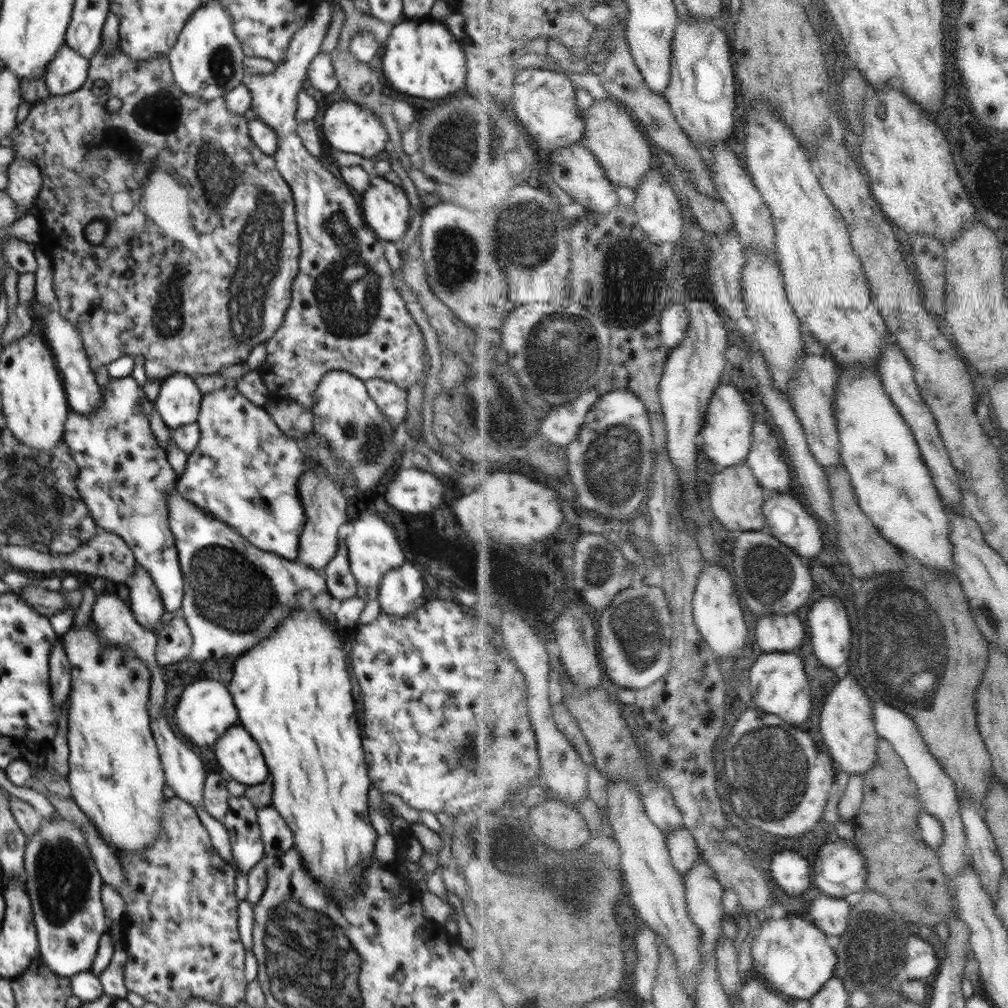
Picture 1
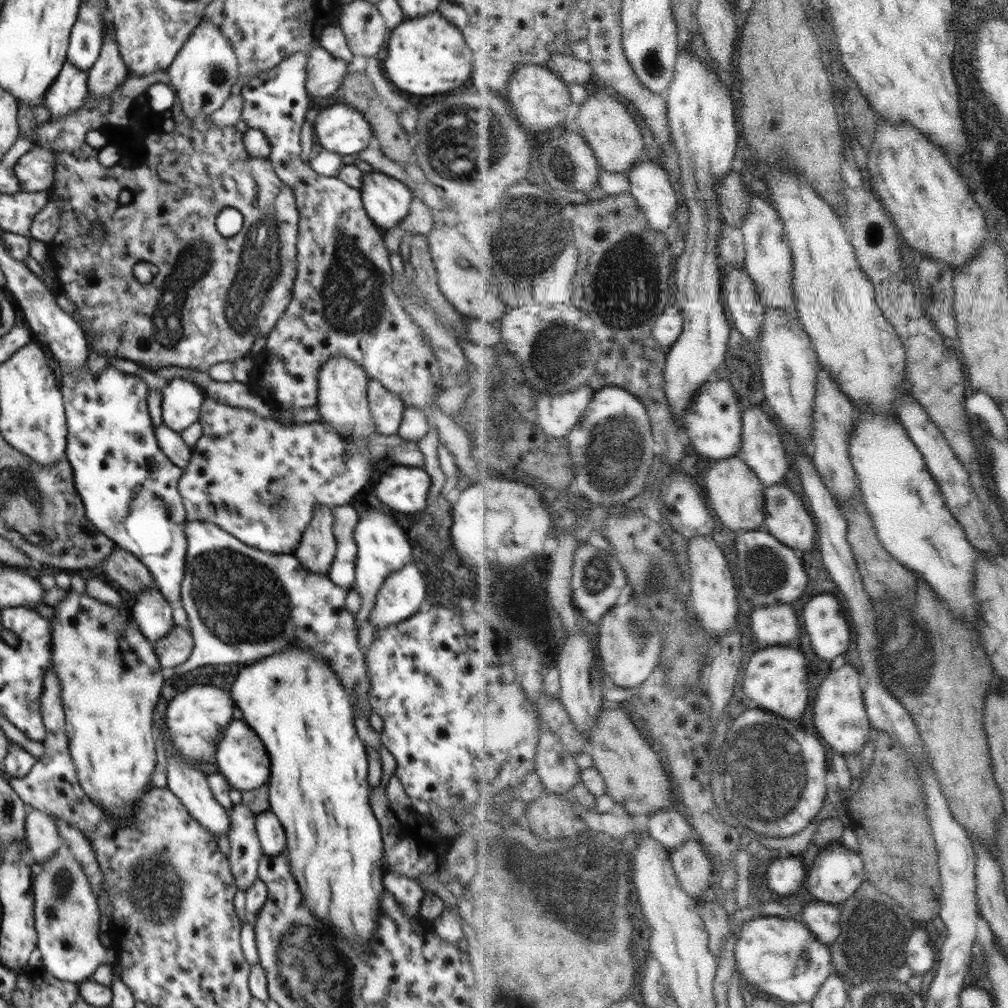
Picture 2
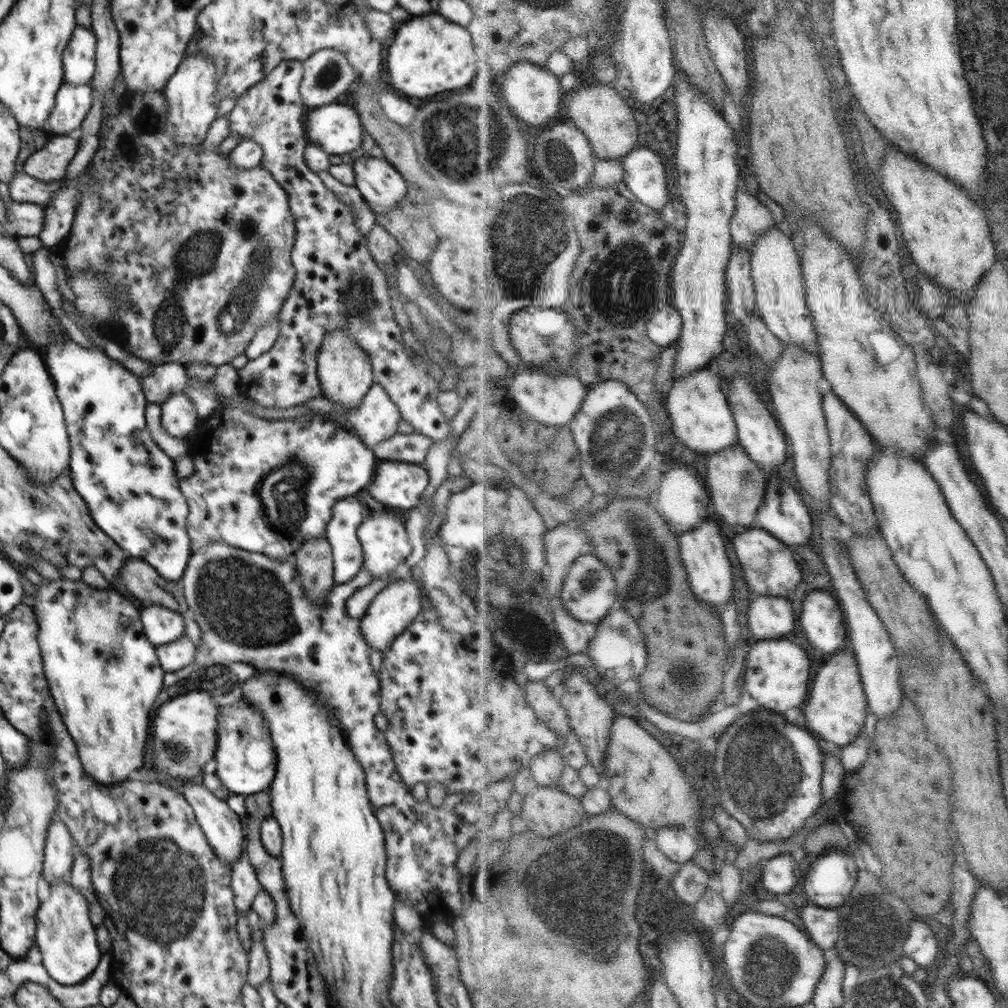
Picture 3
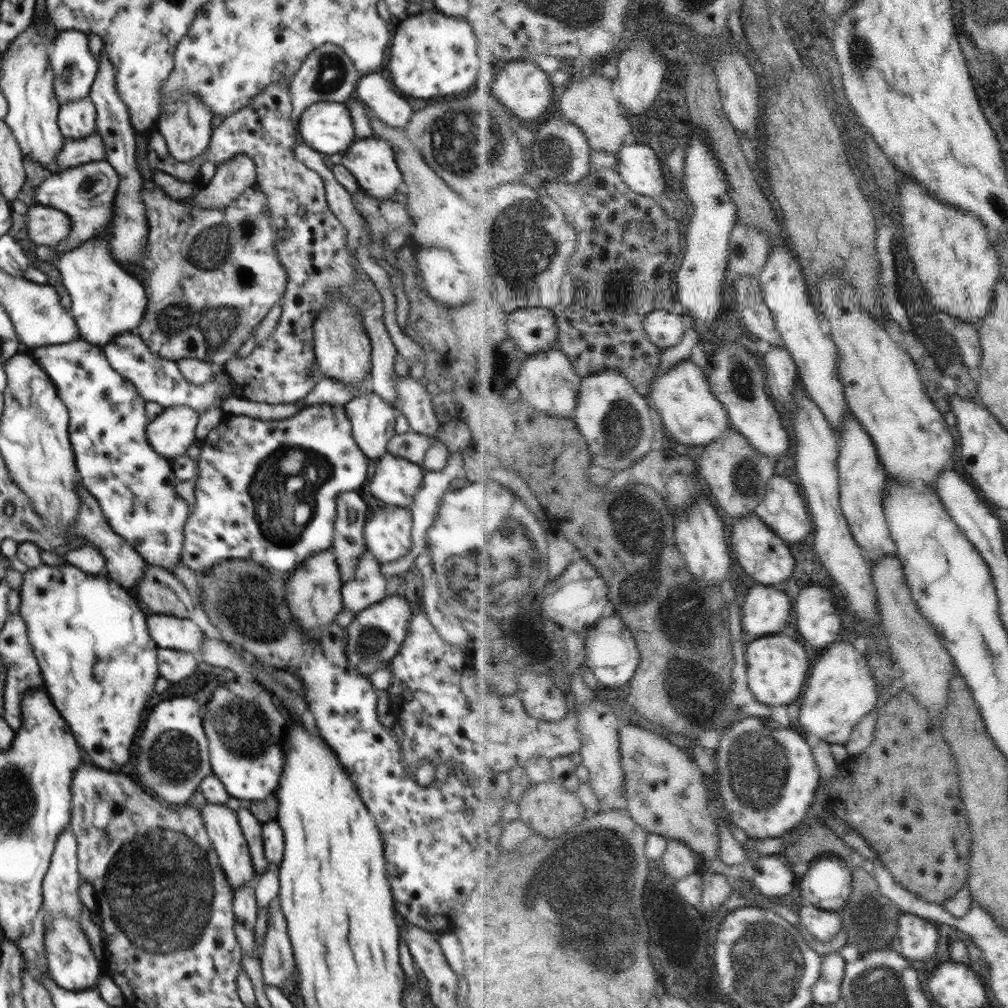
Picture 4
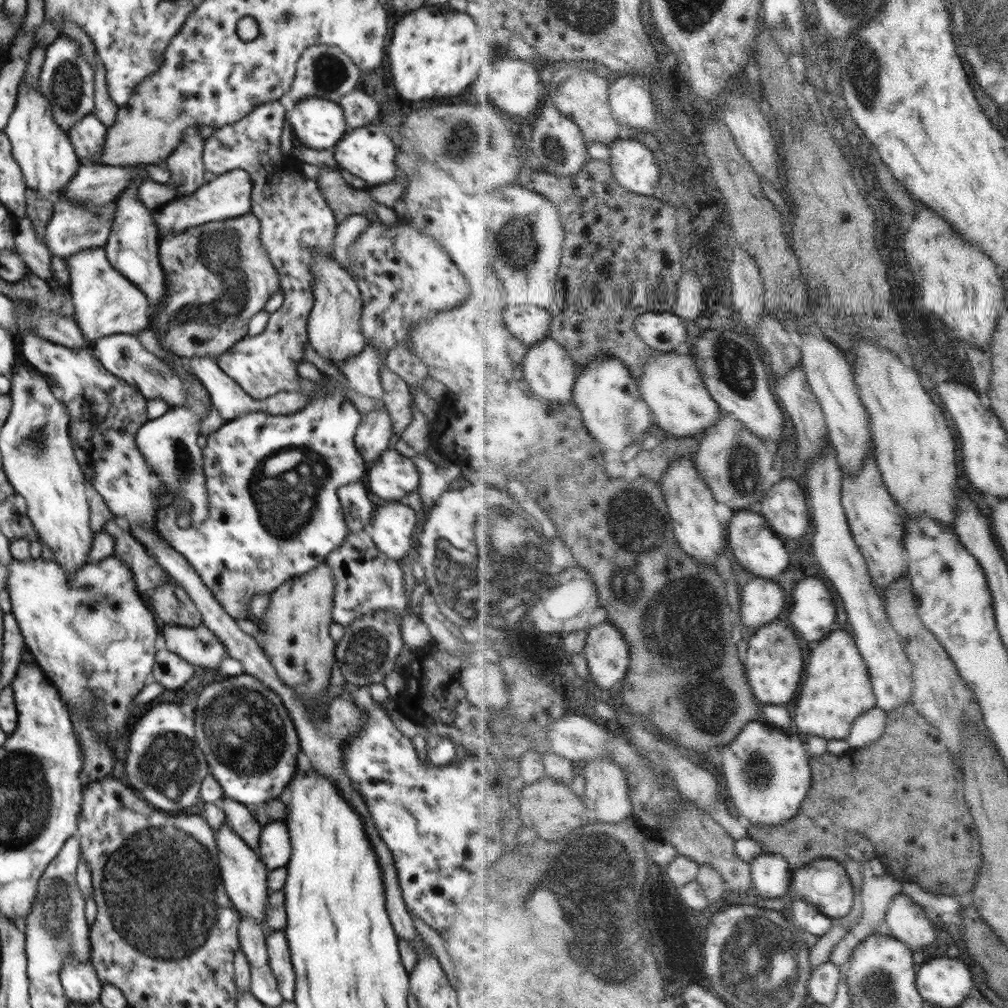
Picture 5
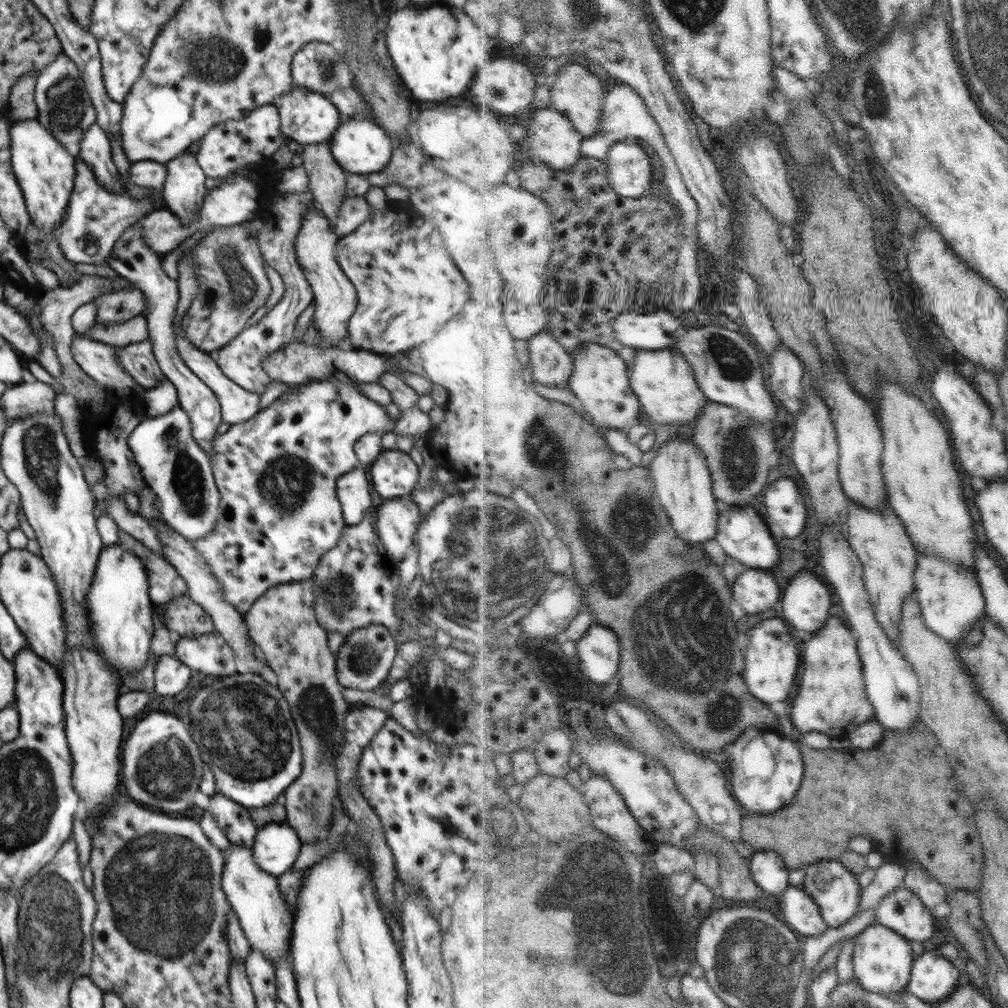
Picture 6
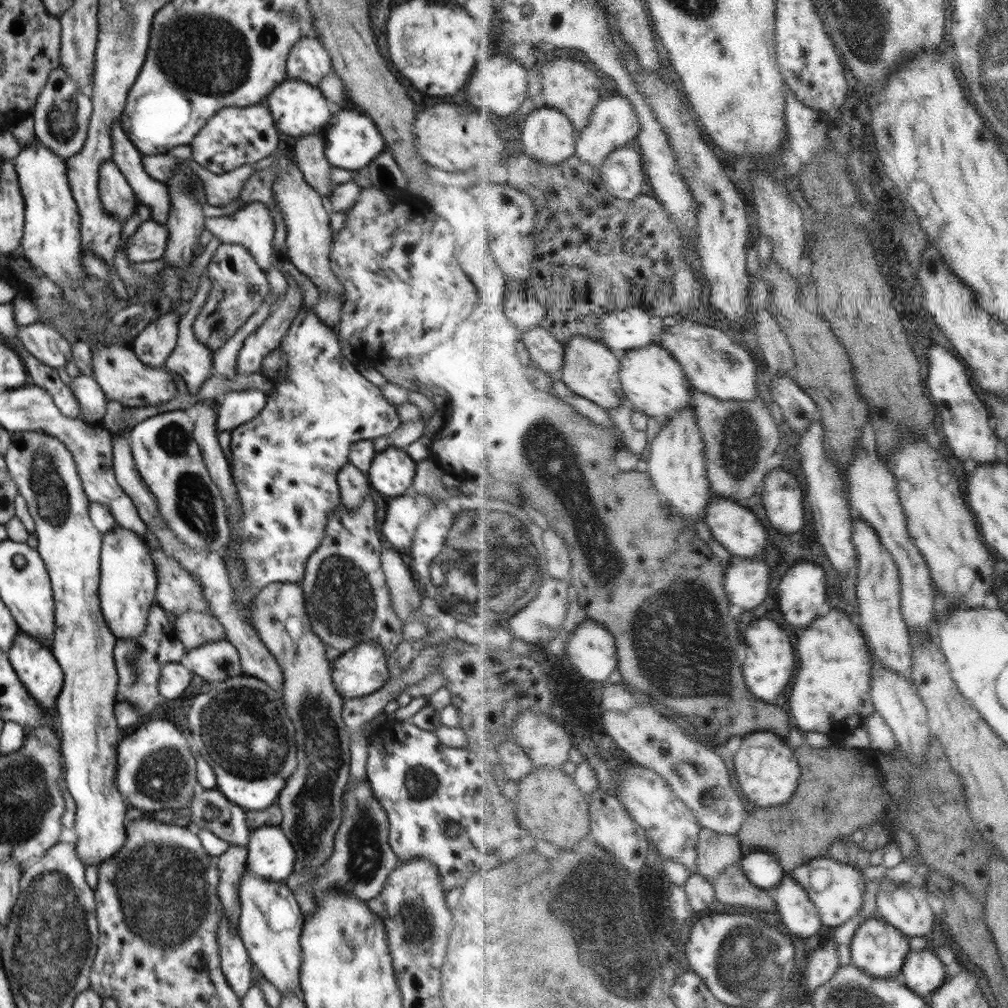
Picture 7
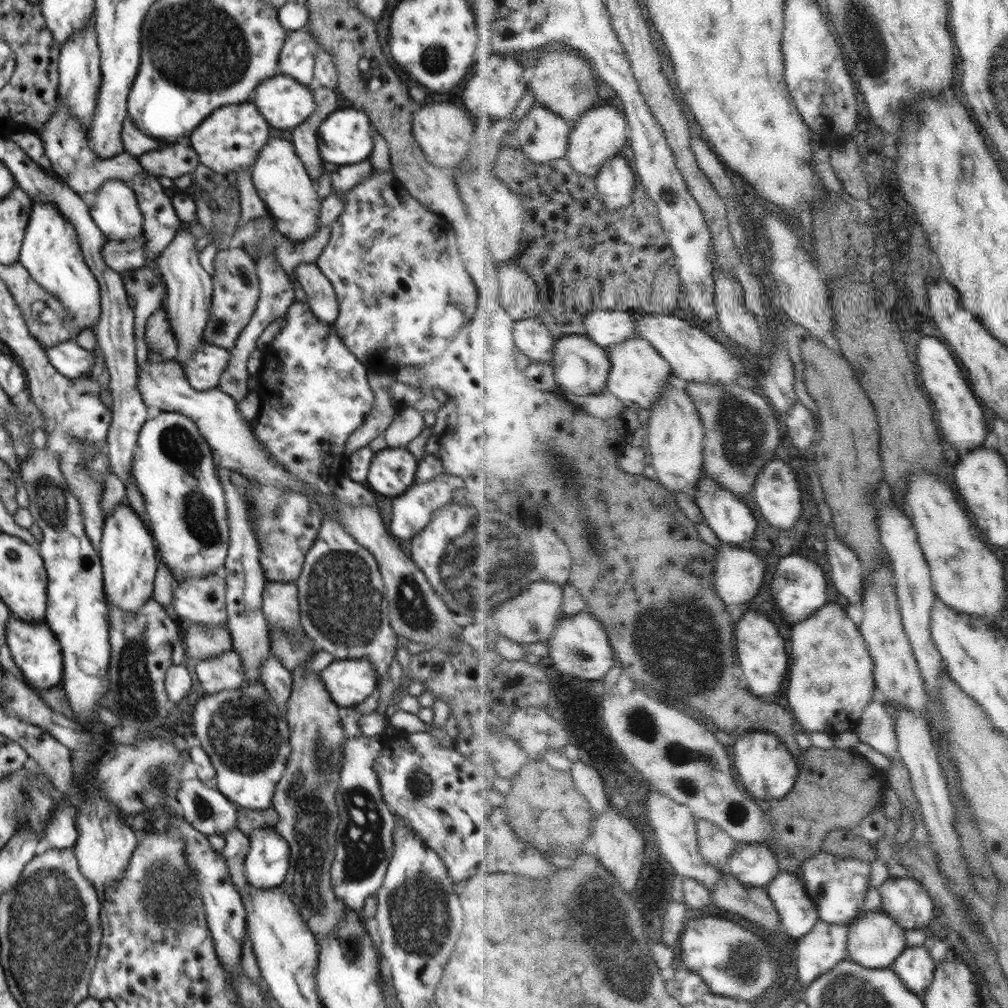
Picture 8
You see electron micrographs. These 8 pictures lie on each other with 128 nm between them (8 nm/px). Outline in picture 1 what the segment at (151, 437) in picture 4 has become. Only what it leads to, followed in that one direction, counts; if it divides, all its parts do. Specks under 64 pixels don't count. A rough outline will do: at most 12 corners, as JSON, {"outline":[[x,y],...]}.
{"outline":[[191,376],[163,379],[153,403],[170,430],[197,422]]}

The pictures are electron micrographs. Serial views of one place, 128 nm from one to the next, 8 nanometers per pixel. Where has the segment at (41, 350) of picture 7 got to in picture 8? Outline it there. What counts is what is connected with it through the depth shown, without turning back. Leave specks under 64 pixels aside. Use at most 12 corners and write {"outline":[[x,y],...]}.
{"outline":[[75,340],[43,347],[50,364],[68,378],[94,367],[92,352]]}

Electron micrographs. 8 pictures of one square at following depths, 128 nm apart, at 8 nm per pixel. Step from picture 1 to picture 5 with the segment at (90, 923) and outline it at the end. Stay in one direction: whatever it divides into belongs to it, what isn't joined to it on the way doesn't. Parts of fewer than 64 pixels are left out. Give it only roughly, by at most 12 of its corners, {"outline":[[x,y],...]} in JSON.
{"outline":[[67,960],[59,973],[74,1004],[98,1002],[102,982],[90,961]]}

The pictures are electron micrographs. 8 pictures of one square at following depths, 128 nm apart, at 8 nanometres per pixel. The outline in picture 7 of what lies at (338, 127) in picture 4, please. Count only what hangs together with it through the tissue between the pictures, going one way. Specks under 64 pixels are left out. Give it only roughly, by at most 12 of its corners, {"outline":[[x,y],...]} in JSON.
{"outline":[[288,78],[264,100],[294,138],[322,134],[334,112],[322,91]]}

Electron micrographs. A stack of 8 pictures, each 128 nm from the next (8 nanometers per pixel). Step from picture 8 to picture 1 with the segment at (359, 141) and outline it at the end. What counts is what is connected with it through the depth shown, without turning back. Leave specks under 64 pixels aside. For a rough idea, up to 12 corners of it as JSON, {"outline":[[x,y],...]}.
{"outline":[[370,177],[361,212],[378,238],[399,245],[409,228],[402,185]]}

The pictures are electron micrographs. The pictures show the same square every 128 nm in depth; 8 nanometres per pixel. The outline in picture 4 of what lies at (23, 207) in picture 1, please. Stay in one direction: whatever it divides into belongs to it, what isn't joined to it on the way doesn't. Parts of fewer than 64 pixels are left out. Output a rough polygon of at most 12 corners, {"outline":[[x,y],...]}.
{"outline":[[100,134],[66,139],[51,174],[106,160]]}

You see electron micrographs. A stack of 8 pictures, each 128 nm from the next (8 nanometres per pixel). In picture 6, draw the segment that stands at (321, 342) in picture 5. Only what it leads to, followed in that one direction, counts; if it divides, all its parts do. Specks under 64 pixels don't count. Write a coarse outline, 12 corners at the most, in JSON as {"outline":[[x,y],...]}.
{"outline":[[318,210],[294,240],[326,345],[347,344],[358,295]]}

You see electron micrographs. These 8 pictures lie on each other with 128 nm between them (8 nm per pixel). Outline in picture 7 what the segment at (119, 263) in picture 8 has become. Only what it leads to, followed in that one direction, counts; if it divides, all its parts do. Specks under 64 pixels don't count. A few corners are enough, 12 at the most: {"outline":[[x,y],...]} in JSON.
{"outline":[[150,218],[118,247],[131,262],[164,257],[166,225]]}

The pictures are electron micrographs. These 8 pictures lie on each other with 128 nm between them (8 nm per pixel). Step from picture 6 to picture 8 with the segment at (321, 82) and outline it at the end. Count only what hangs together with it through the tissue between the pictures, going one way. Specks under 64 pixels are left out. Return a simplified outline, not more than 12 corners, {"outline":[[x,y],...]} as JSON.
{"outline":[[289,31],[278,56],[280,74],[308,86],[319,44]]}

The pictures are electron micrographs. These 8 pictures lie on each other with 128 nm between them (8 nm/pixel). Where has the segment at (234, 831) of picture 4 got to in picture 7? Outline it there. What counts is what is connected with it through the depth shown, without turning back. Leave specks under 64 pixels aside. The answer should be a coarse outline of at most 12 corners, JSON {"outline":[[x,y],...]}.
{"outline":[[245,867],[238,936],[254,969],[302,999],[305,916],[284,882]]}

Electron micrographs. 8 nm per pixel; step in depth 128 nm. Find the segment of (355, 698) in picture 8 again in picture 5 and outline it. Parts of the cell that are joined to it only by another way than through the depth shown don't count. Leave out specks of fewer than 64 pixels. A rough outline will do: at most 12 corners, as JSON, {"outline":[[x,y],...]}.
{"outline":[[364,614],[335,658],[346,681],[383,682],[402,648],[402,616]]}

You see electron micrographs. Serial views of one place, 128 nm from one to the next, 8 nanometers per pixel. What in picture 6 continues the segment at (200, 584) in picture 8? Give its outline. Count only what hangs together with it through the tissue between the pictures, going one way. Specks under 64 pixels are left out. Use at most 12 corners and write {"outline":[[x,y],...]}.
{"outline":[[119,529],[119,544],[148,574],[148,597],[167,604],[186,596],[185,580],[166,560]]}

